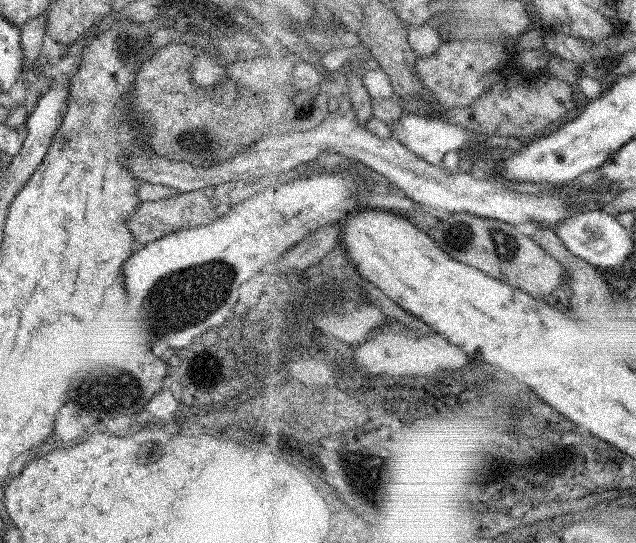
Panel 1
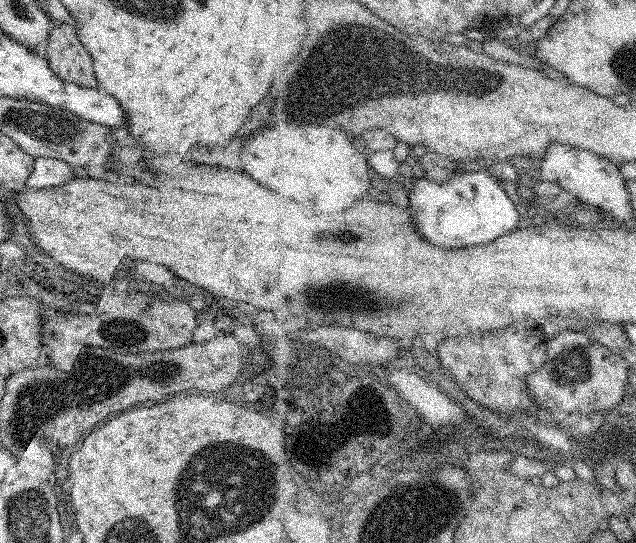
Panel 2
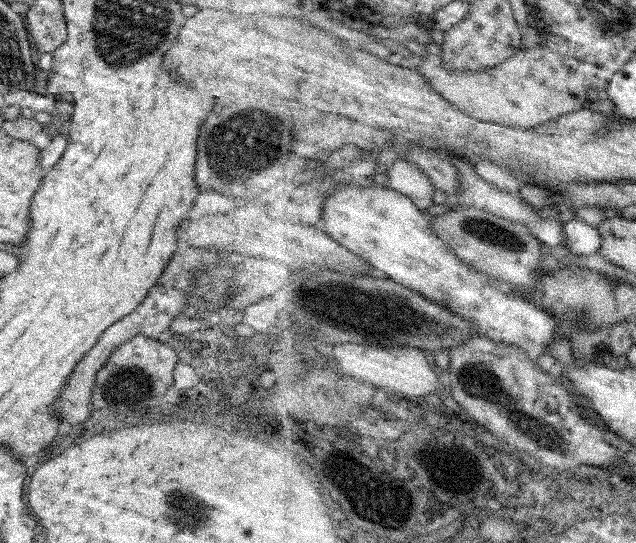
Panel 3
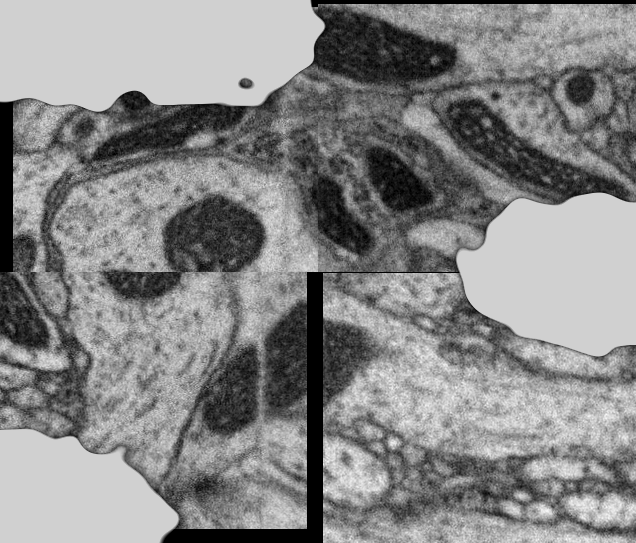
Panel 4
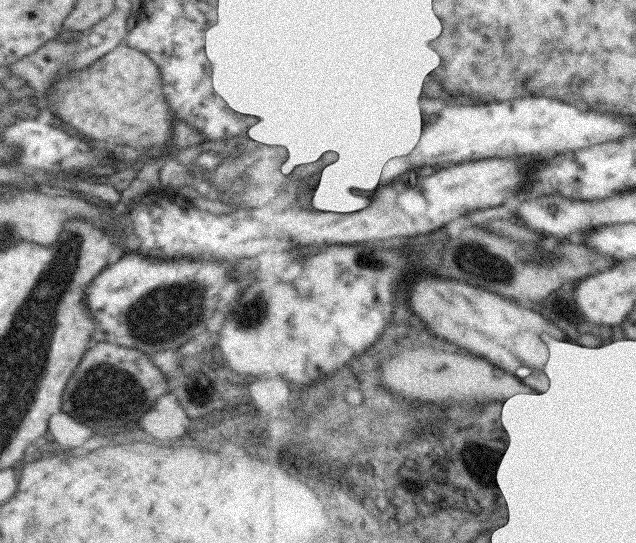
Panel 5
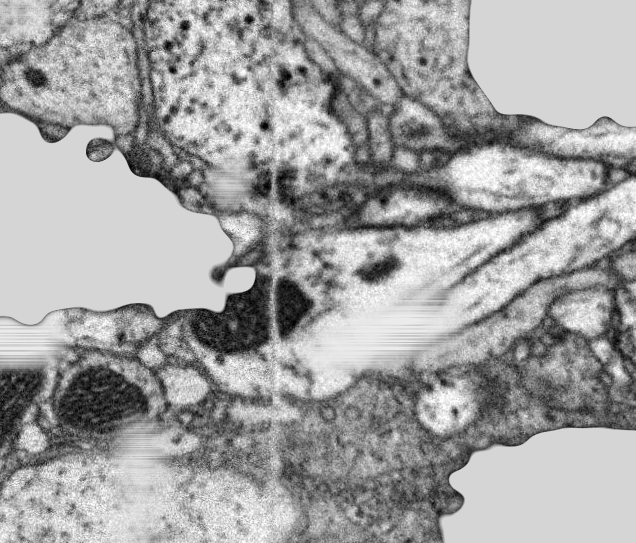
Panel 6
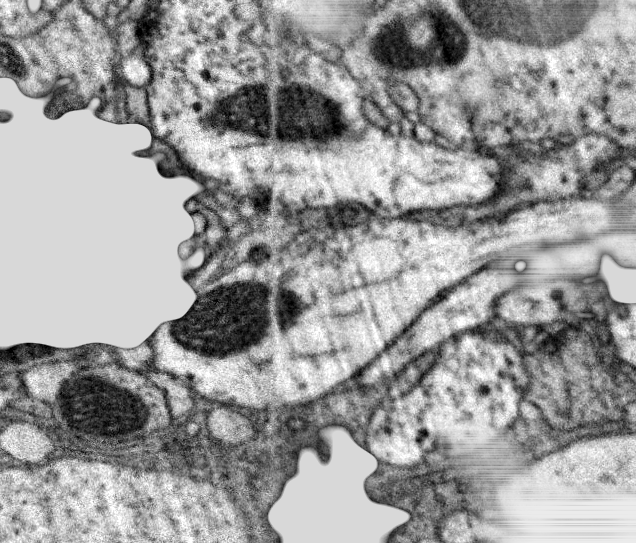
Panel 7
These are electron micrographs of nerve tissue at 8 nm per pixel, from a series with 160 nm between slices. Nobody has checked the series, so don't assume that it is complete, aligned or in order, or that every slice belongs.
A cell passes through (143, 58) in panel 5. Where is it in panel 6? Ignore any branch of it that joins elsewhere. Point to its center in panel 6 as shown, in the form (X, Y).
(86, 79)

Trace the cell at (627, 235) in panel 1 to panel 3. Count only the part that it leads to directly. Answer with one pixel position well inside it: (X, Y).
(582, 239)

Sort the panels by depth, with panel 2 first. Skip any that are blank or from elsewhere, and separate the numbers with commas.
2, 4, 3, 1, 5, 6, 7

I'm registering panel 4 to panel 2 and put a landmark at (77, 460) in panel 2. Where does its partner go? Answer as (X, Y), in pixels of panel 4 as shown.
(83, 209)

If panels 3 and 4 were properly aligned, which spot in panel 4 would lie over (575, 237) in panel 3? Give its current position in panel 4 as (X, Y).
(566, 507)

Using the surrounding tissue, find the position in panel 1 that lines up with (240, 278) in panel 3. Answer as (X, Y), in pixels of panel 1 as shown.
(227, 276)

